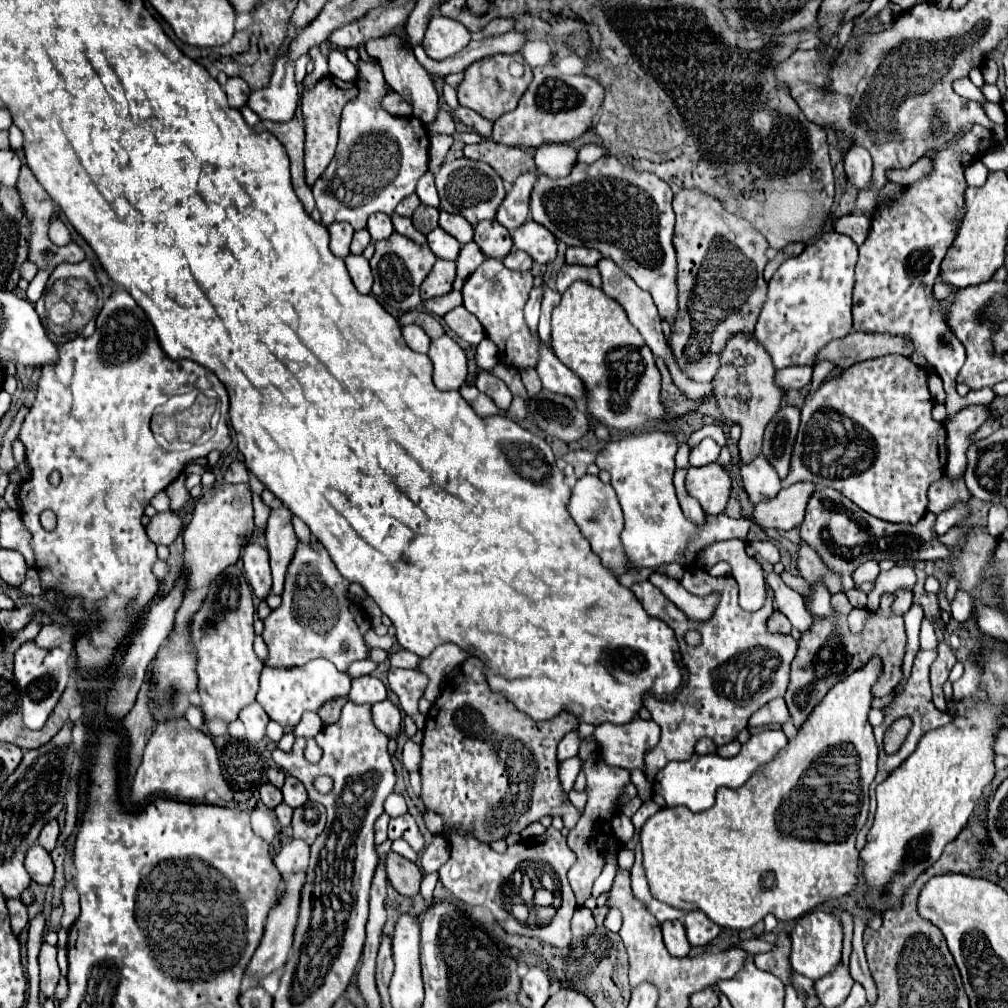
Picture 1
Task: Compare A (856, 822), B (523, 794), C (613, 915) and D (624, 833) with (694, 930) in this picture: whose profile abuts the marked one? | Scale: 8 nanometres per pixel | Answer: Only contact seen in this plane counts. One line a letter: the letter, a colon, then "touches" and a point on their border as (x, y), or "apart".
A: touches (706, 915)
B: apart
C: apart
D: apart

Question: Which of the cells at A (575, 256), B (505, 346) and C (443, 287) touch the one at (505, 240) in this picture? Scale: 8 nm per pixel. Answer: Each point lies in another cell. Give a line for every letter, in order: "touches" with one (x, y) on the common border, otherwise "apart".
A: apart
B: touches (495, 258)
C: apart

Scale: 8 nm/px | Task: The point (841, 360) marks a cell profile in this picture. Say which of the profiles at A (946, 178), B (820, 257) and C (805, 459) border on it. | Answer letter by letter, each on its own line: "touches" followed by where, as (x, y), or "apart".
A: touches (889, 334)
B: touches (830, 342)
C: touches (875, 357)

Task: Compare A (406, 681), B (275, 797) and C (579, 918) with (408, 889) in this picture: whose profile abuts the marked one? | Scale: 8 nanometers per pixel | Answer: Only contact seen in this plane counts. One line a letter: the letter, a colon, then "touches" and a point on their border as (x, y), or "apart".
A: apart
B: apart
C: apart

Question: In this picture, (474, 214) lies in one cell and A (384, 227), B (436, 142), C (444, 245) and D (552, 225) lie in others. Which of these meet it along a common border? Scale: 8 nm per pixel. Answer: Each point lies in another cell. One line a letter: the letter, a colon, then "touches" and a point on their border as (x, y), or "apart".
A: apart
B: touches (441, 165)
C: apart
D: apart

